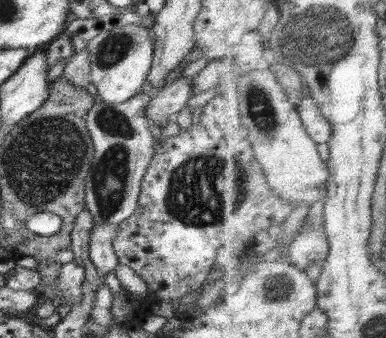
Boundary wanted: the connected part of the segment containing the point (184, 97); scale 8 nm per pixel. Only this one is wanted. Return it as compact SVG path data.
M191 77L179 78L167 83L159 92L153 94L149 105L145 106L145 116L149 126L162 128L168 124L172 114L181 112L194 98Z

